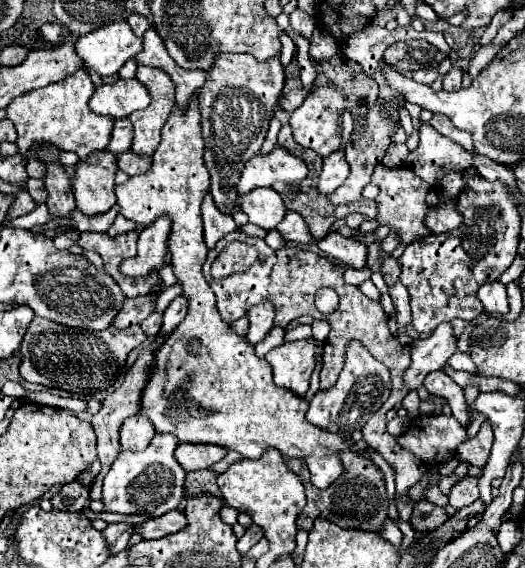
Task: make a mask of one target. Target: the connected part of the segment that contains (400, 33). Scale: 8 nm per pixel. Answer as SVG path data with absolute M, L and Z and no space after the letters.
M370 24L366 31L356 33L354 37L350 37L350 43L346 43L346 47L344 47L344 55L348 59L358 61L360 65L366 67L366 71L370 75L374 75L376 63L382 59L384 49L388 45L396 43L396 41L408 41L410 39L424 39L448 57L452 56L452 49L442 33L427 30L417 32L412 27L389 31L375 24Z

